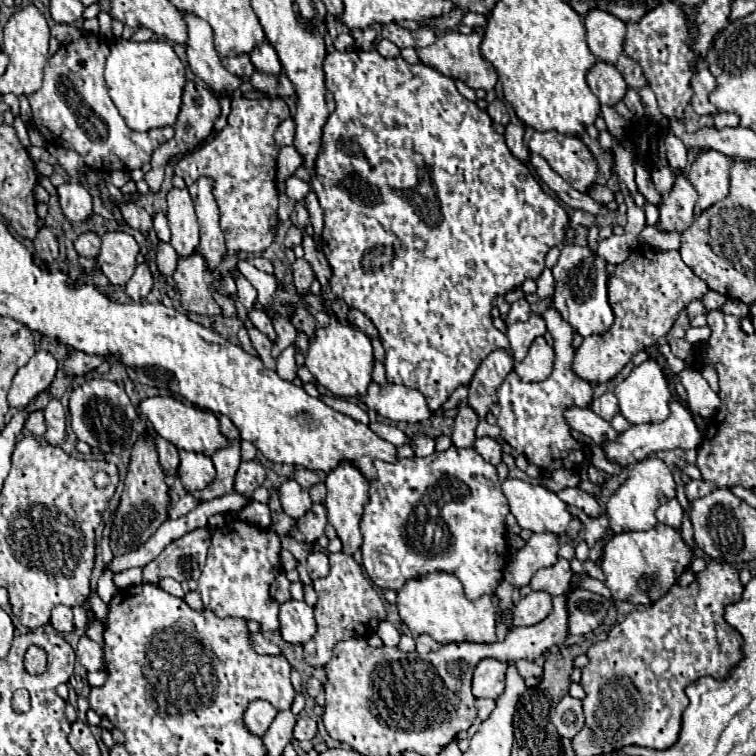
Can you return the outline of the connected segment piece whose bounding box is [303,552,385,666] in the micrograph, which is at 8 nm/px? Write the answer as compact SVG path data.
M337 552L329 554L331 572L325 578L319 578L313 582L315 592L319 594L319 602L315 606L315 622L317 632L315 636L303 646L303 658L311 666L325 666L331 658L331 650L337 642L359 636L369 638L377 632L377 626L381 620L385 620L385 608L369 580L363 576L361 566L347 554Z

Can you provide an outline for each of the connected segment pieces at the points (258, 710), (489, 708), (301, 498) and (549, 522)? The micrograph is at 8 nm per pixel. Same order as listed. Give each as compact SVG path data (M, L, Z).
M255 700L255 702L249 702L249 706L243 714L243 722L251 734L263 736L267 732L269 724L273 722L275 714L277 714L277 710L267 700Z
M479 698L479 700L475 700L475 708L477 708L477 718L485 720L493 712L495 700L483 700L483 698Z
M289 478L287 482L281 484L279 498L281 498L281 506L283 506L285 514L289 514L295 520L299 520L313 504L309 498L309 492L305 488L301 488L293 478Z
M507 478L503 482L503 494L507 496L511 514L517 518L521 528L527 528L531 532L551 532L557 536L565 536L569 540L577 538L577 534L581 530L581 520L569 512L567 504L563 500L559 500L559 496L555 492L551 492L539 484L533 486L533 484L523 482L523 480Z

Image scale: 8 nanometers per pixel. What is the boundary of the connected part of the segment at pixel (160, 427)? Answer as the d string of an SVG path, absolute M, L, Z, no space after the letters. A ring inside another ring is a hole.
M171 396L147 398L141 402L139 408L141 408L141 414L153 424L155 432L161 438L169 440L171 444L175 444L179 450L193 450L193 452L201 452L205 456L213 456L217 450L221 450L223 446L229 444L229 440L219 430L217 416L209 410L201 410L191 404L183 404L181 400L175 400Z

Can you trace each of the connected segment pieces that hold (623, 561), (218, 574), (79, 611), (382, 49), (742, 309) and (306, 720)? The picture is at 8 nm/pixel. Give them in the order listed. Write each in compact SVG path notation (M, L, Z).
M657 524L649 532L623 532L613 536L605 546L601 570L607 576L605 586L611 590L613 600L649 606L671 590L679 574L687 570L691 558L693 552L685 546L681 532L665 524Z
M239 520L217 528L211 538L207 562L197 580L197 592L205 608L221 618L235 616L255 620L261 626L261 632L279 630L279 602L269 596L269 586L281 566L279 552L281 540L271 528L257 528Z
M75 606L75 608L73 608L73 614L75 614L75 618L73 618L75 630L83 634L83 632L87 630L87 614L85 614L85 606Z
M381 40L381 42L377 44L377 52L379 52L383 58L395 58L395 56L399 56L399 48L397 48L393 42L389 42L389 40Z
M727 300L721 310L723 310L725 314L733 314L733 316L741 316L741 318L749 314L749 306L741 306L741 304L735 302L735 300Z
M301 716L295 724L293 736L303 742L303 740L313 740L313 736L317 734L317 722L311 716Z

